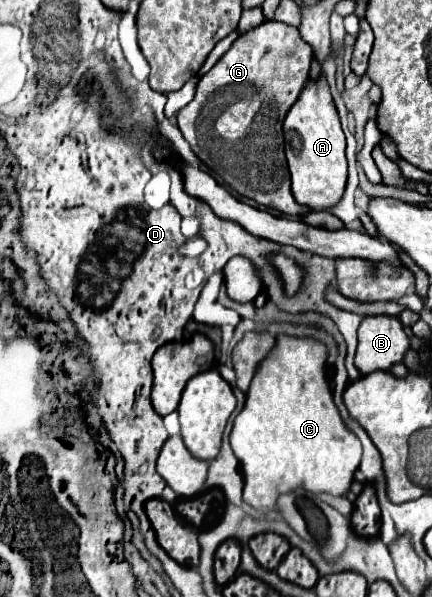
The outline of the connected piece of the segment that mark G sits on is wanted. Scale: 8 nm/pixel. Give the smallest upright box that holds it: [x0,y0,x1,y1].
[177,21,313,217]

